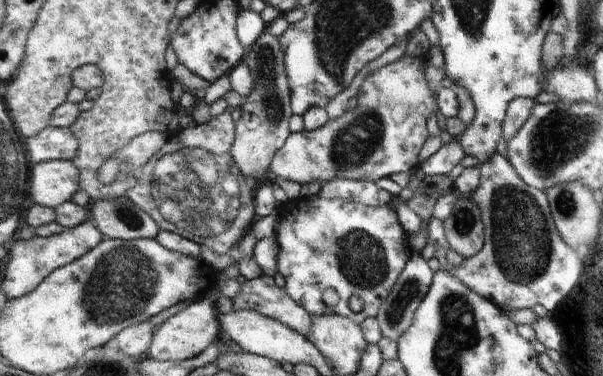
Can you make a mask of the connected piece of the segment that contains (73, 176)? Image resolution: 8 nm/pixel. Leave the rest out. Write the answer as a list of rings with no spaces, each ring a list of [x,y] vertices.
[[[53,160],[35,165],[32,196],[36,203],[59,209],[81,190],[81,170],[75,162]]]

